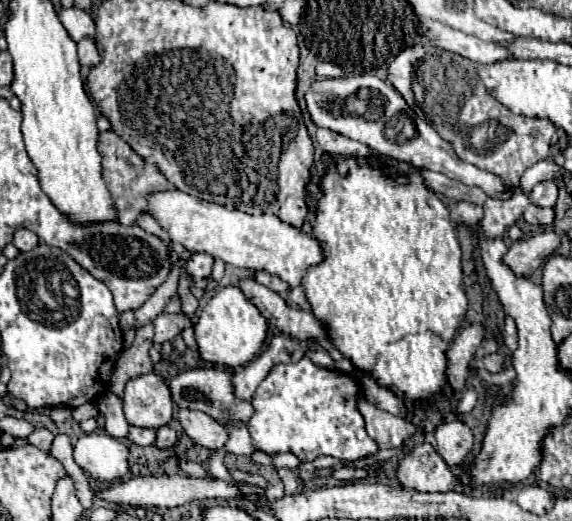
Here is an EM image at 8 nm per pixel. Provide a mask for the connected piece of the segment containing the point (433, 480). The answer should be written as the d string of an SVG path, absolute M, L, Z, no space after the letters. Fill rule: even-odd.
M428 442L406 452L396 470L396 480L406 488L422 492L472 492L470 486L458 482L458 478L448 470L444 458Z

